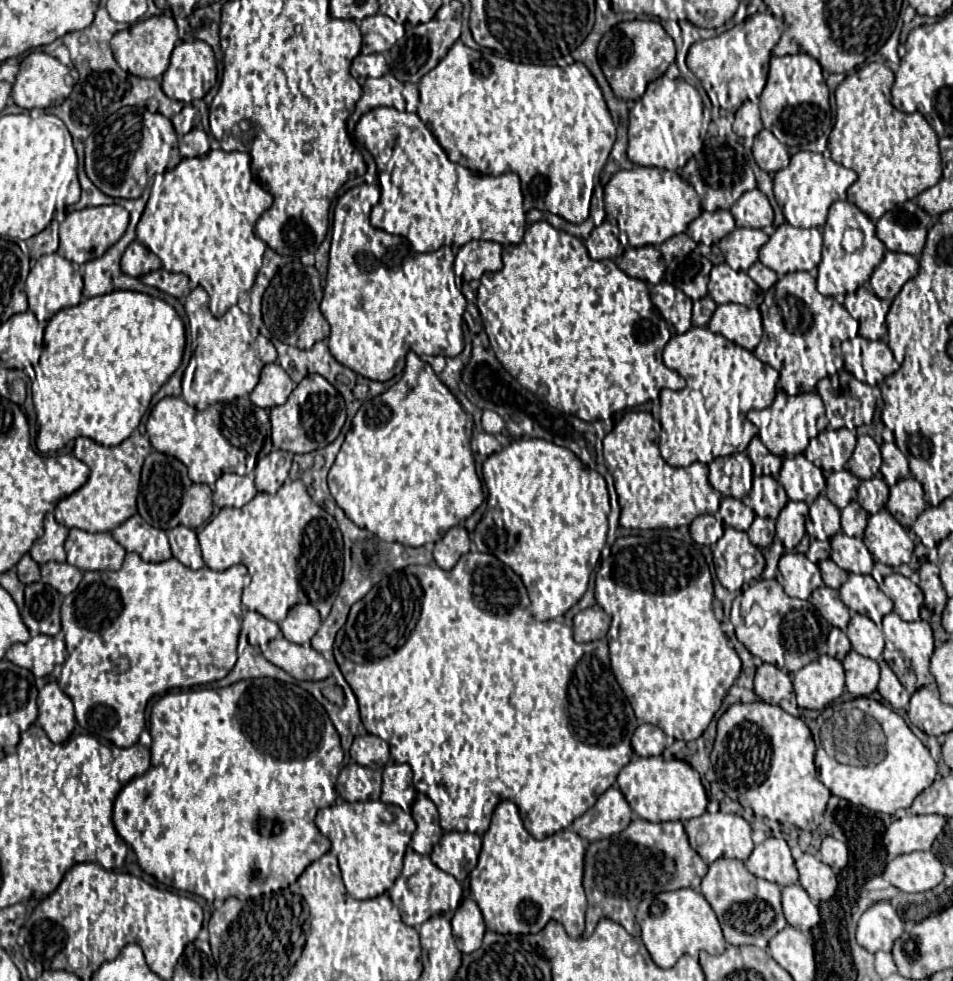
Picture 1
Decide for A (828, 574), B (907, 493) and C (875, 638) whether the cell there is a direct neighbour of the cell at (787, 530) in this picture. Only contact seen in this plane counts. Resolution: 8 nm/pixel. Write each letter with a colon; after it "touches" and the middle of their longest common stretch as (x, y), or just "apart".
A: apart
B: apart
C: apart

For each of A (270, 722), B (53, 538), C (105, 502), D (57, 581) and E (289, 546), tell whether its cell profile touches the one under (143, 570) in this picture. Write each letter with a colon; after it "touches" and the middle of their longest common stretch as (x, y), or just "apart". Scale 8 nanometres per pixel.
A: touches (176, 689)
B: apart
C: apart
D: touches (77, 586)
E: touches (232, 566)

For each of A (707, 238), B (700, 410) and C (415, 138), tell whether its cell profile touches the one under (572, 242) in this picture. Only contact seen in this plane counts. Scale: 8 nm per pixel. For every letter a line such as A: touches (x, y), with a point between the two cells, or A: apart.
A: apart
B: touches (672, 369)
C: touches (522, 238)

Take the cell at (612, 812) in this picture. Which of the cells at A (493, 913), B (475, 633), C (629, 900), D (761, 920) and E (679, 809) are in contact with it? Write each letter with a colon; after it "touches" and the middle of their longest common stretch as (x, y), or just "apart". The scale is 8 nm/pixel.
A: touches (579, 835)
B: touches (593, 805)
C: touches (612, 834)
D: apart
E: touches (625, 799)

